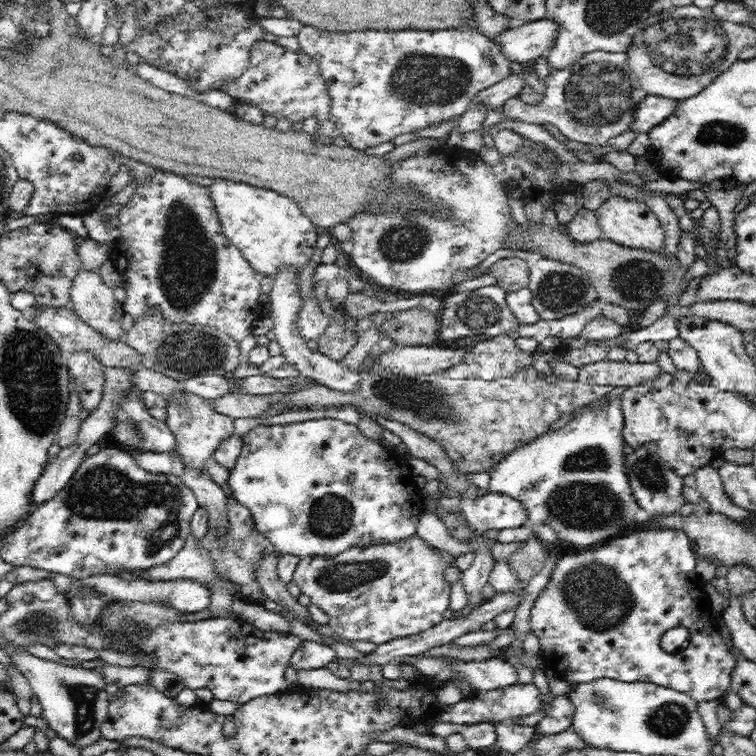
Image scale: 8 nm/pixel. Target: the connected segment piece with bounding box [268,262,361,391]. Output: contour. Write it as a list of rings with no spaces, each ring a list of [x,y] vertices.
[[[282,263],[272,277],[274,282],[269,291],[270,310],[268,314],[273,319],[273,332],[275,340],[280,345],[280,350],[284,360],[286,360],[292,370],[300,375],[313,378],[320,385],[334,387],[340,390],[352,390],[361,379],[360,370],[353,370],[343,365],[341,361],[334,360],[330,356],[321,353],[319,350],[311,350],[307,345],[307,340],[302,337],[298,328],[298,318],[302,314],[304,296],[300,292],[301,267],[296,263]]]

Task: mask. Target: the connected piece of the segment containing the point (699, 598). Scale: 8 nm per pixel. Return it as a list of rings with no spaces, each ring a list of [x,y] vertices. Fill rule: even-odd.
[[[635,531],[633,534],[630,534],[630,536],[624,536],[623,538],[616,537],[616,540],[612,539],[609,543],[596,546],[594,550],[559,555],[548,577],[548,582],[545,584],[545,587],[541,589],[540,596],[537,596],[537,600],[531,609],[530,626],[532,634],[540,640],[540,657],[544,662],[544,666],[554,669],[560,677],[564,677],[568,682],[574,684],[590,684],[603,678],[611,678],[621,683],[653,682],[661,687],[675,688],[680,692],[687,692],[699,701],[712,699],[722,700],[723,696],[729,690],[730,675],[734,664],[736,664],[736,659],[734,655],[732,655],[730,647],[726,644],[722,632],[720,632],[718,626],[715,625],[714,620],[716,620],[717,614],[713,611],[712,598],[710,597],[710,591],[708,591],[709,582],[706,582],[704,578],[696,572],[698,560],[696,560],[697,556],[695,552],[692,552],[690,542],[682,532]],[[680,625],[688,628],[691,634],[690,644],[688,648],[686,648],[684,652],[680,652],[680,654],[668,654],[668,652],[664,652],[660,646],[662,635],[667,630]]]

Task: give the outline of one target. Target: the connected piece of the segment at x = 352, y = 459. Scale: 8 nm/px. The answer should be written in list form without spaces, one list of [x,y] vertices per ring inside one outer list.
[[[338,418],[298,420],[288,424],[266,424],[252,428],[244,434],[243,447],[231,473],[229,486],[233,489],[235,498],[251,511],[257,530],[267,537],[276,549],[280,549],[282,554],[291,552],[301,557],[306,555],[332,557],[352,544],[366,545],[377,541],[404,540],[416,533],[418,515],[425,509],[425,499],[421,494],[422,491],[416,486],[416,475],[410,464],[398,452],[366,436],[358,424],[348,424]]]

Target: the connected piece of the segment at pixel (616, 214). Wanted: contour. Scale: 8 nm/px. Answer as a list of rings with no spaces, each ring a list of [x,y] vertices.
[[[610,193],[594,210],[596,224],[600,227],[601,236],[614,242],[631,247],[655,248],[664,246],[664,232],[654,210],[646,204],[644,197],[628,197],[626,193]]]

